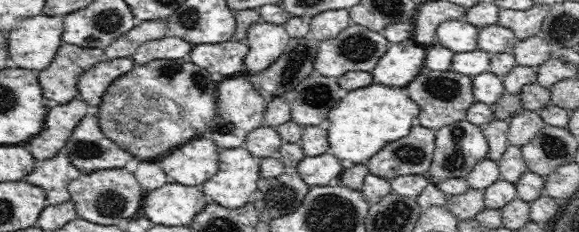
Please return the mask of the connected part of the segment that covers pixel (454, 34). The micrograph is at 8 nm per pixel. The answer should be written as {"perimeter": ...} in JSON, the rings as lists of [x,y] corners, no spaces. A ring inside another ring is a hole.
{"perimeter":[[[449,19],[439,25],[436,43],[454,53],[473,51],[478,48],[479,29],[466,19]]]}

